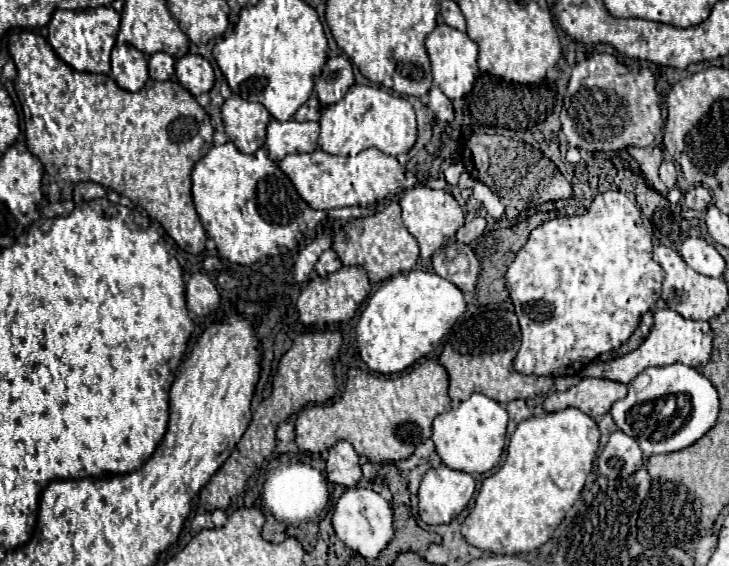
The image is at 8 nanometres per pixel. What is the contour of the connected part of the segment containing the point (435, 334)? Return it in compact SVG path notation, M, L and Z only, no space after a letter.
M424 270L396 274L368 298L366 310L356 324L360 358L372 372L402 372L422 356L430 354L464 310L464 294L446 278Z

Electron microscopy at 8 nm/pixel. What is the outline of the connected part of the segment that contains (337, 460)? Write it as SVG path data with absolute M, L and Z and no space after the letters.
M340 440L330 448L328 460L326 460L326 478L346 488L352 488L360 482L362 470L360 470L358 454L354 452L350 442Z

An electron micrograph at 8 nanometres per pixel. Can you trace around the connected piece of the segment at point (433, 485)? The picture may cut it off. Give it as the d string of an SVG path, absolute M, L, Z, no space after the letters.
M448 466L430 468L418 490L420 520L430 526L448 524L468 506L474 488L476 482L466 472L450 470Z

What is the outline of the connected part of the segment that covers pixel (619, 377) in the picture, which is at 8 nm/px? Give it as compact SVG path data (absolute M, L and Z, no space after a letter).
M662 308L654 312L654 328L634 352L620 356L616 360L610 360L610 362L590 362L580 372L580 376L582 378L606 378L606 380L628 384L648 366L668 366L668 364L680 362L692 368L700 368L710 360L710 350L712 350L712 330L708 322L684 320L678 312L670 308Z

